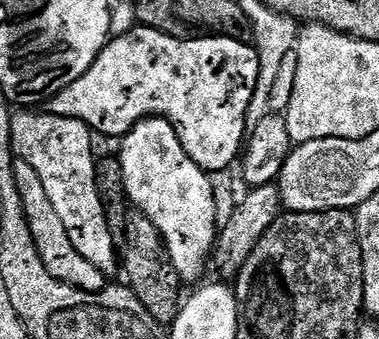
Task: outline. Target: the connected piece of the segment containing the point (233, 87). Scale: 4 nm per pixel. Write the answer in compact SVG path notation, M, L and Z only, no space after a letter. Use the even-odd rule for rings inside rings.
M136 25L125 35L109 38L94 65L78 81L66 85L66 89L49 99L47 110L82 121L97 136L123 137L144 119L166 119L178 133L188 156L202 170L224 171L242 155L247 134L246 103L252 101L252 79L259 77L258 61L249 44L226 35L197 36L175 39ZM111 83L116 99L100 99L100 91Z

